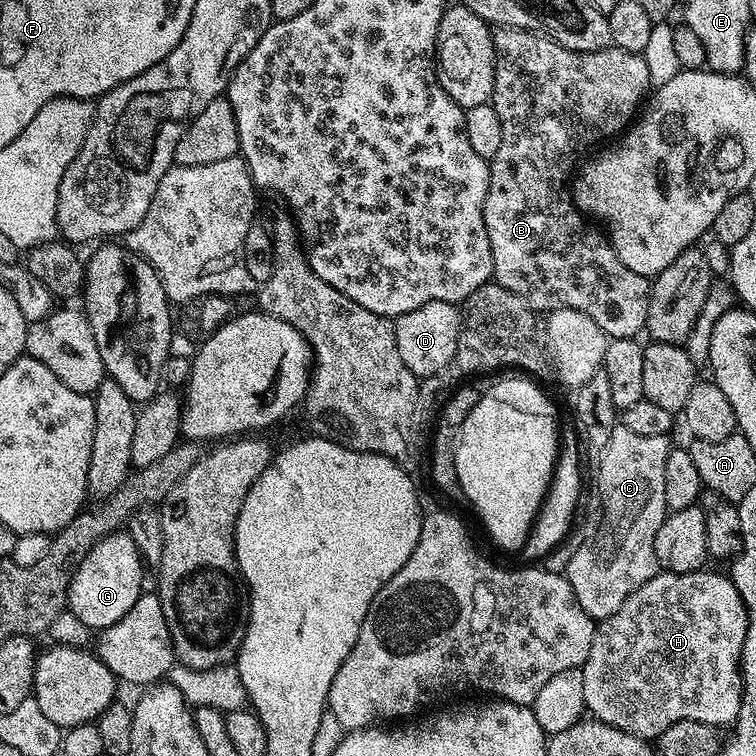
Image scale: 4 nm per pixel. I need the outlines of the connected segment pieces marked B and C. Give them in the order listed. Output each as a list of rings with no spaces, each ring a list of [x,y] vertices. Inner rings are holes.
[[[493,27],[492,41],[496,51],[496,73],[494,74],[494,90],[492,91],[490,103],[494,106],[494,110],[498,110],[498,119],[502,121],[502,146],[498,150],[498,154],[494,154],[494,158],[488,165],[490,186],[486,190],[484,221],[486,222],[486,234],[490,238],[494,280],[502,287],[505,287],[506,290],[513,291],[518,298],[522,298],[536,314],[547,314],[563,308],[582,310],[582,314],[586,314],[586,318],[591,318],[592,321],[598,322],[598,326],[602,326],[605,334],[613,340],[631,340],[639,337],[641,335],[639,332],[643,333],[645,331],[648,322],[648,307],[650,306],[650,294],[652,293],[649,277],[634,274],[634,270],[630,270],[630,266],[626,266],[622,262],[622,258],[618,258],[618,254],[612,248],[611,240],[599,227],[596,227],[597,229],[587,228],[584,225],[585,217],[580,209],[573,204],[571,195],[566,194],[566,185],[577,167],[576,159],[587,148],[593,147],[592,149],[595,149],[597,147],[595,144],[599,140],[609,139],[608,141],[611,141],[617,134],[623,133],[629,127],[633,117],[641,111],[642,105],[646,100],[644,87],[648,88],[650,84],[648,81],[650,73],[647,70],[644,57],[635,52],[624,52],[621,48],[615,46],[609,46],[597,52],[575,52],[558,42],[554,42],[548,36],[526,32],[523,28]]]
[[[618,426],[610,434],[610,442],[598,453],[600,465],[596,468],[596,488],[600,491],[600,504],[604,513],[600,516],[600,525],[596,528],[592,540],[577,547],[574,558],[568,563],[567,578],[574,594],[578,598],[578,606],[590,614],[590,618],[597,622],[610,618],[622,602],[634,590],[650,578],[654,578],[658,571],[656,555],[654,554],[654,534],[662,527],[662,522],[668,517],[666,506],[666,458],[670,451],[668,436],[646,438],[643,434],[634,434],[633,431]]]

